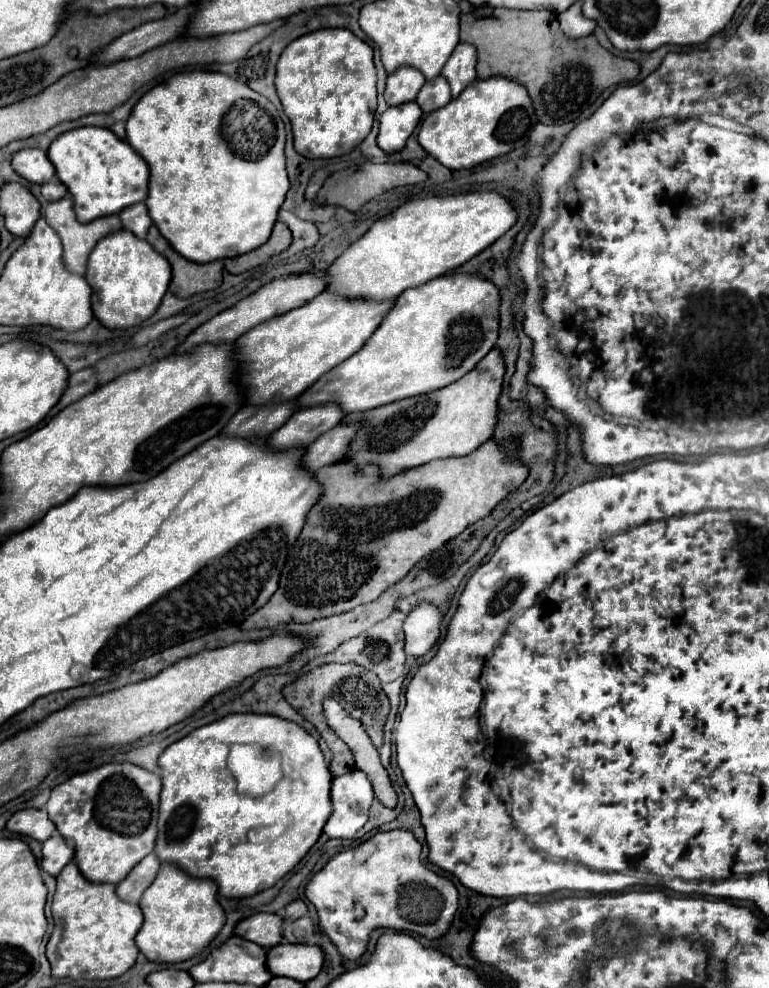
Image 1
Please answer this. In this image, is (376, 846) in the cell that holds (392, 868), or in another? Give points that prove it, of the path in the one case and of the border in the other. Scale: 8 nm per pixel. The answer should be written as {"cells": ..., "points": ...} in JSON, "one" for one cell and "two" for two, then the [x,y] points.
{"cells":"one","points":[[389,854]]}

